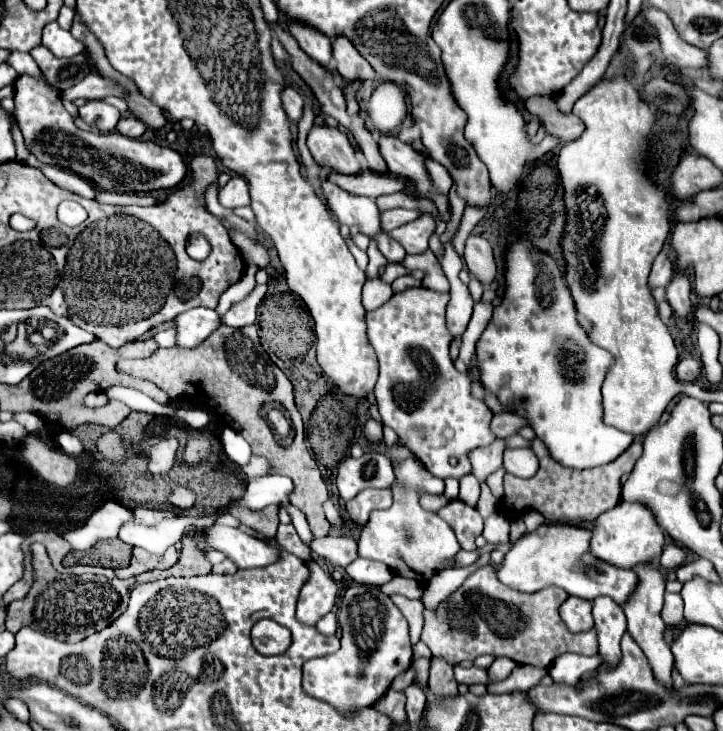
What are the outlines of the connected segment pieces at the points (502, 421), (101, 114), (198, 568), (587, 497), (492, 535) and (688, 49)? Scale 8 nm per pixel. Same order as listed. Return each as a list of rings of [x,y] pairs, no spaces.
[[[500,412],[500,414],[494,414],[492,418],[492,432],[496,438],[506,438],[510,434],[516,434],[520,426],[526,426],[526,422],[510,412]]]
[[[88,100],[84,106],[78,108],[78,112],[80,118],[98,132],[114,130],[120,120],[120,112],[102,100]]]
[[[186,536],[182,540],[182,554],[180,560],[168,568],[168,576],[192,576],[192,574],[206,574],[210,568],[210,564],[204,560],[202,550],[196,548],[196,542],[192,540],[192,536]]]
[[[538,438],[530,442],[530,448],[538,456],[540,468],[538,468],[538,472],[532,478],[518,478],[518,476],[506,474],[504,496],[500,500],[500,510],[502,510],[502,502],[504,502],[504,508],[508,508],[508,518],[510,520],[516,518],[518,514],[526,512],[528,508],[532,508],[532,510],[540,512],[548,522],[554,522],[554,524],[572,524],[572,526],[584,526],[584,528],[588,528],[596,520],[596,516],[600,512],[612,510],[620,502],[620,478],[624,474],[628,474],[634,468],[634,462],[640,458],[640,454],[642,454],[642,440],[634,440],[634,444],[626,452],[622,452],[614,462],[598,466],[598,468],[590,468],[590,470],[572,470],[572,468],[564,468],[560,464],[554,464],[554,460],[548,456],[548,450],[544,450],[544,446],[542,446],[542,442]]]
[[[500,514],[488,516],[484,522],[482,536],[486,538],[488,544],[494,544],[494,546],[510,544],[510,522]]]
[[[646,4],[642,16],[656,30],[656,36],[660,42],[660,52],[668,62],[672,62],[678,68],[686,68],[686,66],[698,68],[698,70],[704,68],[706,52],[700,48],[692,48],[690,44],[684,44],[684,40],[680,40],[678,32],[674,30],[674,24],[666,12],[662,12],[660,8],[656,8],[652,4]]]

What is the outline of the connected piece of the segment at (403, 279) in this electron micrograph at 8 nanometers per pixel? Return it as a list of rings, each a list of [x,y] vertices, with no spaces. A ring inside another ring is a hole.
[[[400,276],[400,278],[396,278],[396,280],[392,282],[394,292],[400,292],[400,290],[412,288],[412,286],[420,286],[420,280],[416,280],[416,278],[412,278],[412,276]]]

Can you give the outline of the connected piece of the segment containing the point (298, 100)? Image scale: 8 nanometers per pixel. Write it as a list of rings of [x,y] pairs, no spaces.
[[[286,88],[284,90],[284,110],[286,110],[286,114],[288,114],[290,120],[298,122],[298,118],[302,116],[302,106],[304,106],[302,96],[296,90]]]

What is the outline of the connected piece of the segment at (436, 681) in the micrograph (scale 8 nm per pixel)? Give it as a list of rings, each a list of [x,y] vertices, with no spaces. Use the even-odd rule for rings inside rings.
[[[430,658],[430,674],[428,674],[428,686],[436,694],[456,694],[458,682],[454,678],[454,666],[448,664],[444,658]]]

